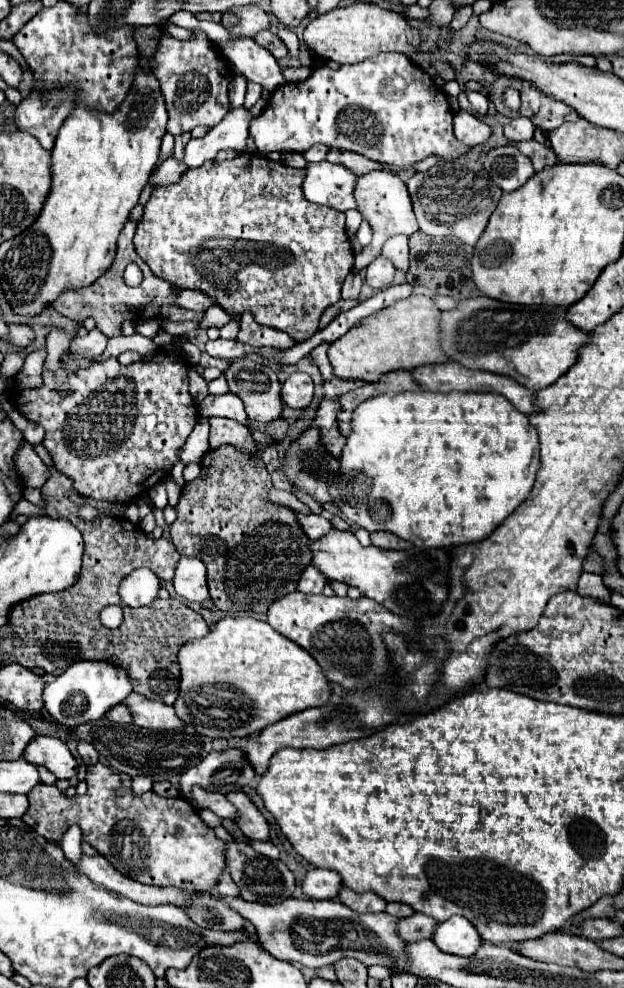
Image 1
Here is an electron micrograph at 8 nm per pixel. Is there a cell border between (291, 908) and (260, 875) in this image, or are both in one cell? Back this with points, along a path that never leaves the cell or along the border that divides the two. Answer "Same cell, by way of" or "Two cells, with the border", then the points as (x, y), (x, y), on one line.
Two cells, with the border (240, 897), (243, 898), (243, 900), (246, 900), (247, 902), (258, 902), (259, 904), (270, 905), (275, 905), (284, 902), (287, 898), (291, 897)

